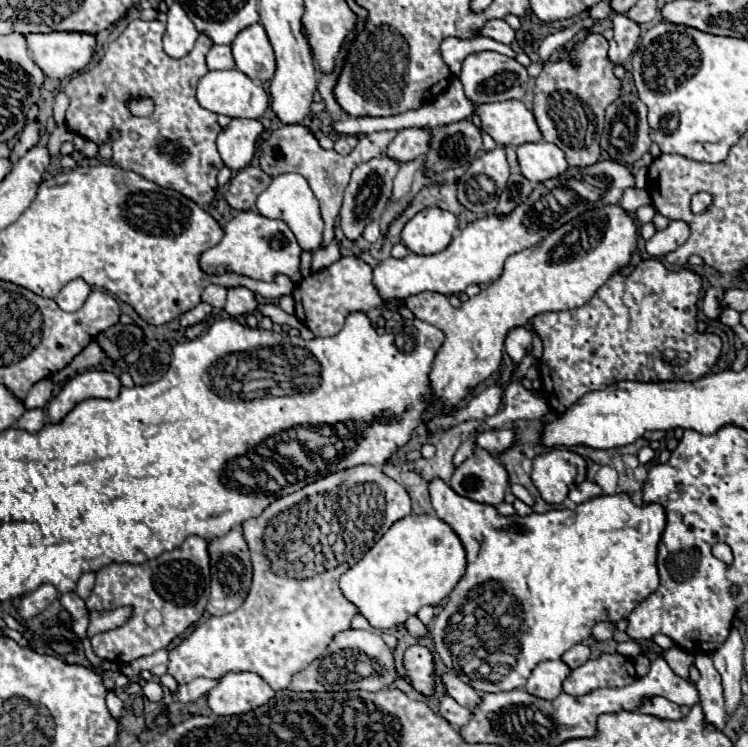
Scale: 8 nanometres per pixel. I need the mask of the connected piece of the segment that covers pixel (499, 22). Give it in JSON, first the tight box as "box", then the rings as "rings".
{"box":[478,19,516,45],"rings":[[[490,19],[488,23],[484,23],[484,27],[478,31],[478,35],[490,37],[504,45],[510,45],[516,39],[516,31],[504,19]]]}

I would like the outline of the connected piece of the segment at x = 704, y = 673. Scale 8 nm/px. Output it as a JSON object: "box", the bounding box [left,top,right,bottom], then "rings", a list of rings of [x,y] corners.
{"box":[694,655,726,729],"rings":[[[696,655],[694,661],[696,669],[700,671],[700,679],[696,683],[702,699],[702,709],[706,713],[706,721],[722,729],[726,725],[726,711],[724,711],[724,689],[718,671],[714,669],[712,655]]]}

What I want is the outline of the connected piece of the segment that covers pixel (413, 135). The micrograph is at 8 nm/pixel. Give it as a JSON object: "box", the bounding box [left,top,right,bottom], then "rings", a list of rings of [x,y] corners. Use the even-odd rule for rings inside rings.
{"box":[386,127,432,161],"rings":[[[430,127],[400,129],[394,141],[388,145],[386,155],[398,161],[414,161],[428,151],[430,141],[432,141]]]}

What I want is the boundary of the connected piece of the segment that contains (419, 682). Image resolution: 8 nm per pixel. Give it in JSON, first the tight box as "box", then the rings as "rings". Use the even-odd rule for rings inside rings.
{"box":[404,645,434,695],"rings":[[[412,645],[404,653],[404,669],[412,687],[422,695],[434,695],[434,657],[424,645]]]}

